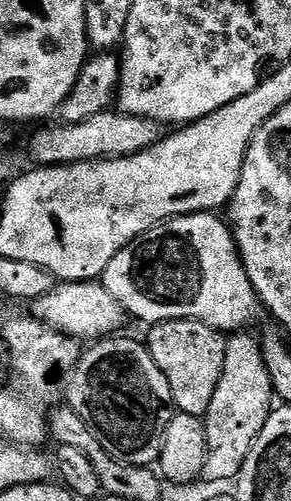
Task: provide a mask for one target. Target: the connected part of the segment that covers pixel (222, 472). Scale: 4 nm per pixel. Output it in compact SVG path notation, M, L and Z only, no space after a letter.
M235 333L227 340L227 348L225 349L225 369L221 373L221 381L217 385L217 393L213 393L213 405L209 405L205 416L207 425L207 460L203 466L202 478L208 479L211 483L219 483L222 479L234 480L241 473L241 469L245 465L245 457L249 457L249 449L253 445L253 441L257 441L257 437L261 433L261 429L265 425L265 421L271 416L273 410L273 388L271 386L271 378L269 377L269 369L263 360L263 348L258 338L254 339L251 333Z

